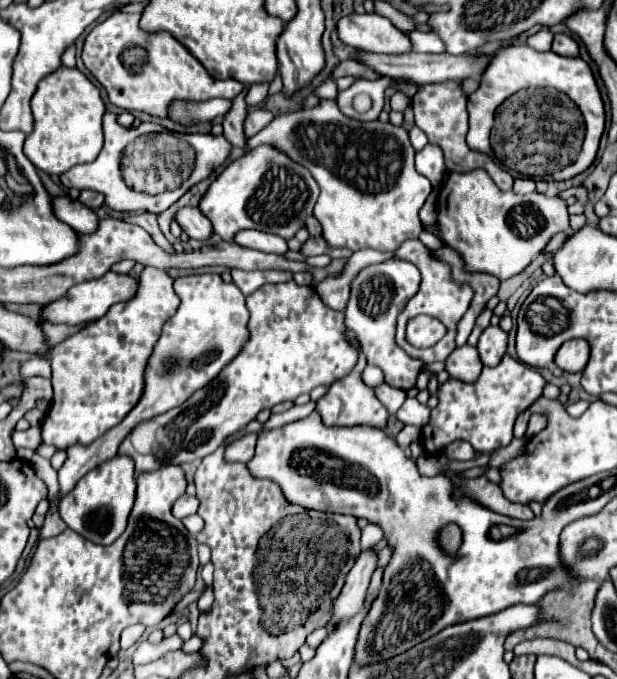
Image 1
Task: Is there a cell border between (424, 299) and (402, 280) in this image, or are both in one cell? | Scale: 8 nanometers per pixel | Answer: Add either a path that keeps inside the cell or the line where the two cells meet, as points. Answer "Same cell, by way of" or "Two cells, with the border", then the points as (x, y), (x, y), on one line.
Two cells, with the border (393, 258), (413, 263), (419, 269), (419, 274), (421, 275), (419, 291), (404, 307), (397, 320), (395, 340), (404, 350)

